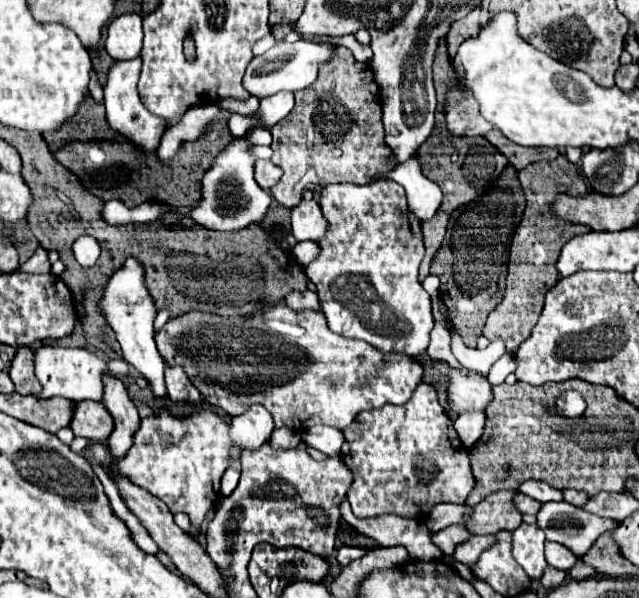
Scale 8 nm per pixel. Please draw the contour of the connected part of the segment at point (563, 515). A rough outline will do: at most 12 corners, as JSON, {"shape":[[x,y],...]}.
{"shape":[[565,501],[545,503],[537,523],[577,559],[619,521]]}

